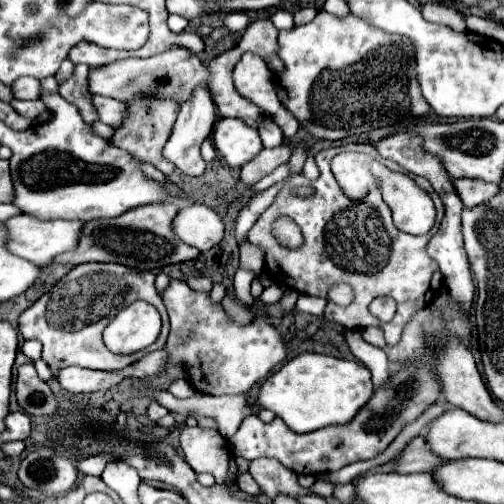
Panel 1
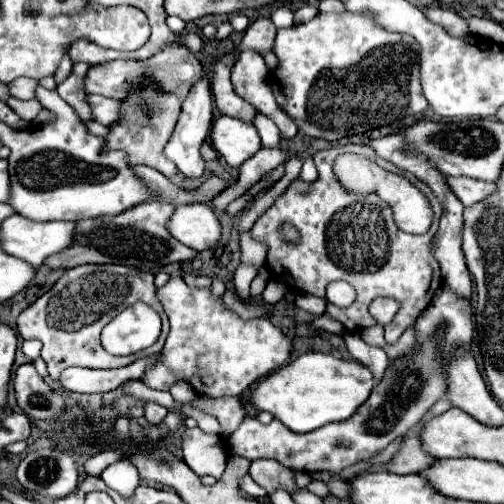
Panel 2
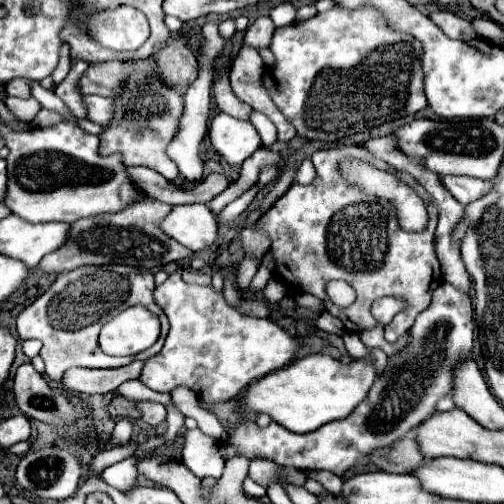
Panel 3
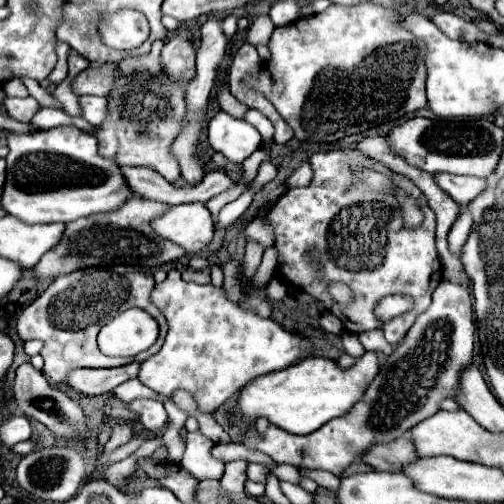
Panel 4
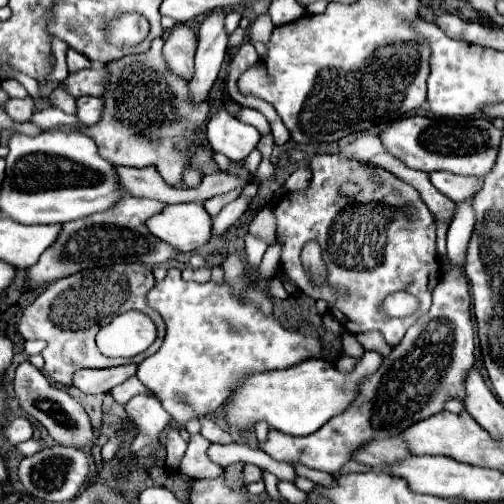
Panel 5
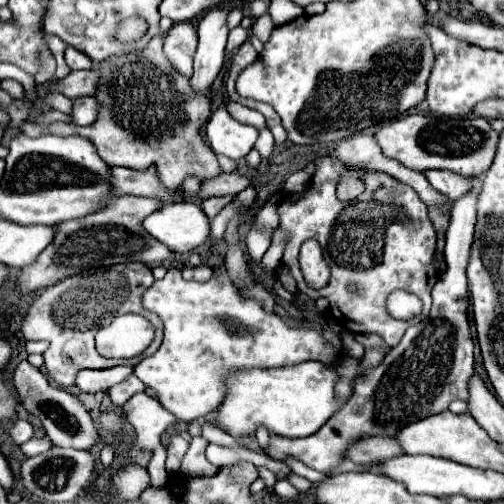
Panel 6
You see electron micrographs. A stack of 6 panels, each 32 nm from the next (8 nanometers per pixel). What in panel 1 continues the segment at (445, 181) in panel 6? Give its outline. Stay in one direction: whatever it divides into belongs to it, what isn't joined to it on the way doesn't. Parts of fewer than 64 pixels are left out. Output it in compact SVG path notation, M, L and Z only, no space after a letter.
M470 178L454 180L454 186L456 186L458 196L462 198L462 202L464 202L466 208L480 206L486 200L490 200L492 196L496 196L496 192L500 192L498 184L484 182L484 180L470 180Z

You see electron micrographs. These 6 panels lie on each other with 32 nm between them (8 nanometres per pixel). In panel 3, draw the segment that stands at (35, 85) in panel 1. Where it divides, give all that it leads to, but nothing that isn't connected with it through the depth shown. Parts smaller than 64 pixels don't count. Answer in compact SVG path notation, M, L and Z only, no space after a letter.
M16 78L16 80L6 84L6 92L8 92L8 96L16 96L16 98L30 98L32 96L32 92L30 92L30 80Z

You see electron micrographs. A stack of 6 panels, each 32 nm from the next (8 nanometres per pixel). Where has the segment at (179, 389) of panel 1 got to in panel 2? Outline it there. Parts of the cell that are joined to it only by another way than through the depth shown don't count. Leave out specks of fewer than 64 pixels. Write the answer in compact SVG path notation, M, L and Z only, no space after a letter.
M184 382L174 384L174 386L170 388L170 394L172 394L178 402L190 402L190 400L196 396L196 392L192 390L192 386L190 386L190 384L184 384Z

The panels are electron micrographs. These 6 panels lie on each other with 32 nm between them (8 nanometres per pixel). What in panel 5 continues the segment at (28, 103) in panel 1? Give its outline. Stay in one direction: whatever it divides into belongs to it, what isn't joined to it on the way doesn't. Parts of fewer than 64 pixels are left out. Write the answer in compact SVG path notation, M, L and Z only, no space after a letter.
M10 98L8 102L6 102L6 106L4 106L4 110L8 112L10 118L16 120L16 122L28 122L28 118L34 114L34 110L36 110L36 100L34 98L22 98L22 100L18 100L18 98Z

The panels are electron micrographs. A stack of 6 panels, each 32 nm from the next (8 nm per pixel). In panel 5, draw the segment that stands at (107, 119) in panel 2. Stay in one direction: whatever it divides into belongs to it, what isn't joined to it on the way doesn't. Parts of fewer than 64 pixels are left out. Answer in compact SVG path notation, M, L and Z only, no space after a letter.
M96 96L78 98L78 118L88 126L100 122L102 108L104 108L104 100L102 98L96 98Z

